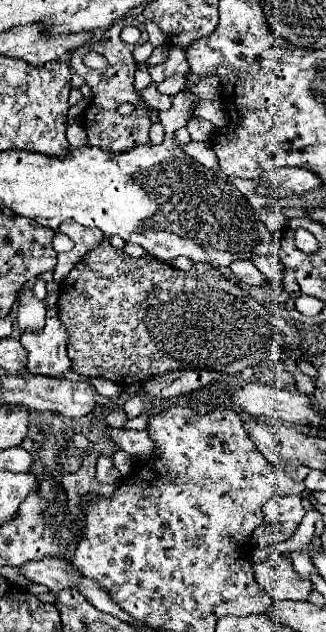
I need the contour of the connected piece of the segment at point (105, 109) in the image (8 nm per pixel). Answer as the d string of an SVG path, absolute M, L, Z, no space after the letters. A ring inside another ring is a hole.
M122 18L118 24L114 24L110 30L106 30L96 42L88 42L84 46L80 46L78 50L72 52L72 58L70 58L70 68L80 74L86 84L92 88L92 104L88 106L88 110L84 112L82 116L82 126L88 134L88 144L90 146L98 146L106 152L126 152L126 150L132 150L136 146L142 146L142 144L148 144L150 138L148 138L148 130L150 130L150 120L146 118L146 108L140 104L140 96L136 94L134 90L134 72L136 72L136 60L132 56L134 48L140 46L138 44L126 44L122 38L120 38L120 32L124 26L132 24L132 26L140 26L140 24L134 24L138 20L134 18ZM88 52L100 52L106 60L108 60L108 68L106 70L92 70L92 68L86 68L84 62L82 62L82 56L88 54ZM122 102L130 102L136 106L136 110L130 114L130 116L122 116L118 114L118 106Z

